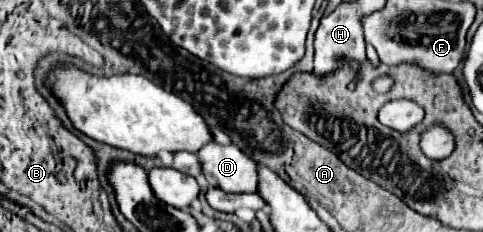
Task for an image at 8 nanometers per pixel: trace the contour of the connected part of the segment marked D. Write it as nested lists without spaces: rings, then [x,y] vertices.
[[[210,142],[198,152],[198,158],[210,186],[234,194],[258,190],[258,164],[238,146]]]

